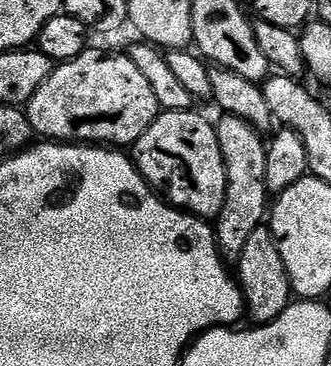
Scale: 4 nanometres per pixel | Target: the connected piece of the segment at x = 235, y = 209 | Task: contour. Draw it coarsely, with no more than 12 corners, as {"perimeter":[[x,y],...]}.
{"perimeter":[[244,119],[216,128],[226,202],[216,218],[234,263],[268,217],[268,145]]}

